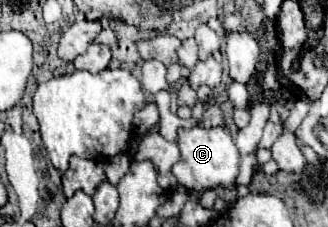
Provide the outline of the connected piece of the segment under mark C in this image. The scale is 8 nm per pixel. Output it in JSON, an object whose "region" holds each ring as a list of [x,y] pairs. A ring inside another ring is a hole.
{"region":[[[195,125],[191,129],[181,129],[177,143],[181,149],[181,161],[173,167],[173,175],[177,177],[179,185],[193,193],[203,193],[217,187],[235,187],[235,179],[239,175],[239,151],[231,139],[231,133],[225,127],[205,129],[201,125]]]}

